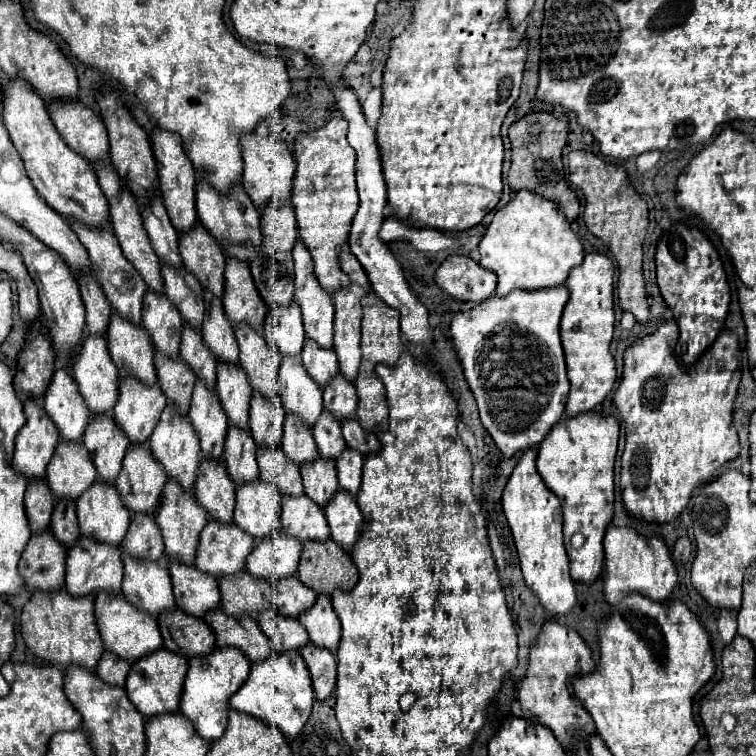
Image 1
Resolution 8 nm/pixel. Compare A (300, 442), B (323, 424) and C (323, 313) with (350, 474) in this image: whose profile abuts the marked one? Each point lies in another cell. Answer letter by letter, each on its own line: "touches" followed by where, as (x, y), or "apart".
A: apart
B: touches (339, 453)
C: apart

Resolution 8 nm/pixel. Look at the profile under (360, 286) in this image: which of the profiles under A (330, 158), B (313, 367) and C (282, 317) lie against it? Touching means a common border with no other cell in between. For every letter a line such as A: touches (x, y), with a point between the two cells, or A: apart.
A: touches (342, 271)
B: touches (337, 359)
C: apart

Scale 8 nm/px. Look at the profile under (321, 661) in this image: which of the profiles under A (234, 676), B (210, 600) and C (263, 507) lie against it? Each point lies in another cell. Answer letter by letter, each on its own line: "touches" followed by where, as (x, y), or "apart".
A: apart
B: apart
C: apart

